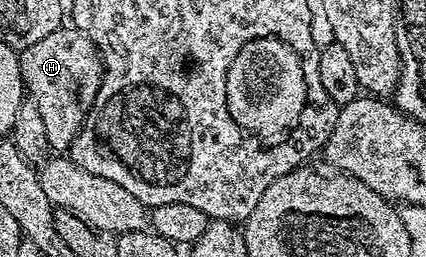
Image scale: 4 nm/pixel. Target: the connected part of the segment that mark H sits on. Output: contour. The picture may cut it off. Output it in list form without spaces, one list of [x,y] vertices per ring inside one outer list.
[[[62,26],[35,42],[35,46],[24,49],[20,62],[24,87],[39,106],[50,149],[57,154],[68,153],[105,77],[105,65],[101,63],[97,47],[79,29]]]

